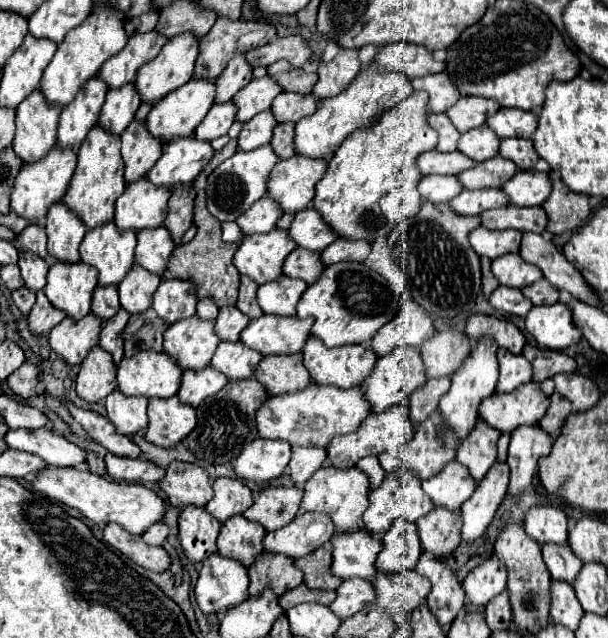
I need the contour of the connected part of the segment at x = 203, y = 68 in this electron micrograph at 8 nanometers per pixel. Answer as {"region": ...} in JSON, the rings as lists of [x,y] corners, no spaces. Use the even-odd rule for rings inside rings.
{"region":[[[217,17],[215,25],[211,27],[211,31],[199,39],[199,57],[195,61],[195,77],[213,81],[215,77],[221,75],[221,71],[233,59],[237,49],[247,52],[253,48],[261,47],[265,43],[269,43],[269,41],[273,41],[275,37],[277,35],[275,35],[273,25],[257,23],[257,21],[231,21],[227,17]],[[261,31],[265,31],[265,33]]]}

